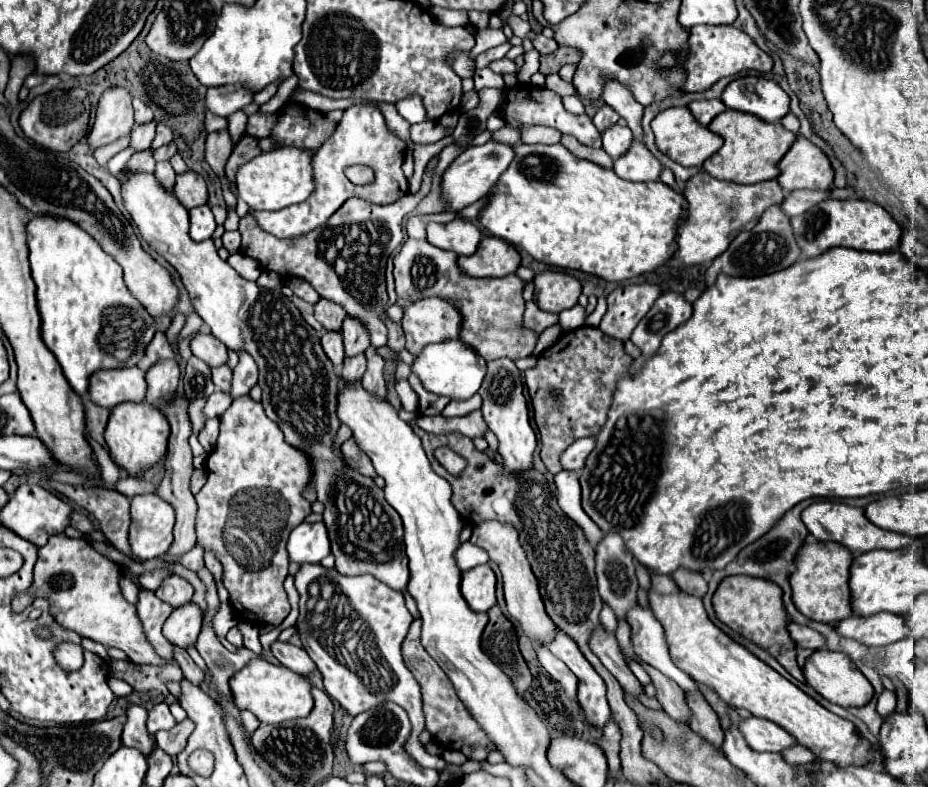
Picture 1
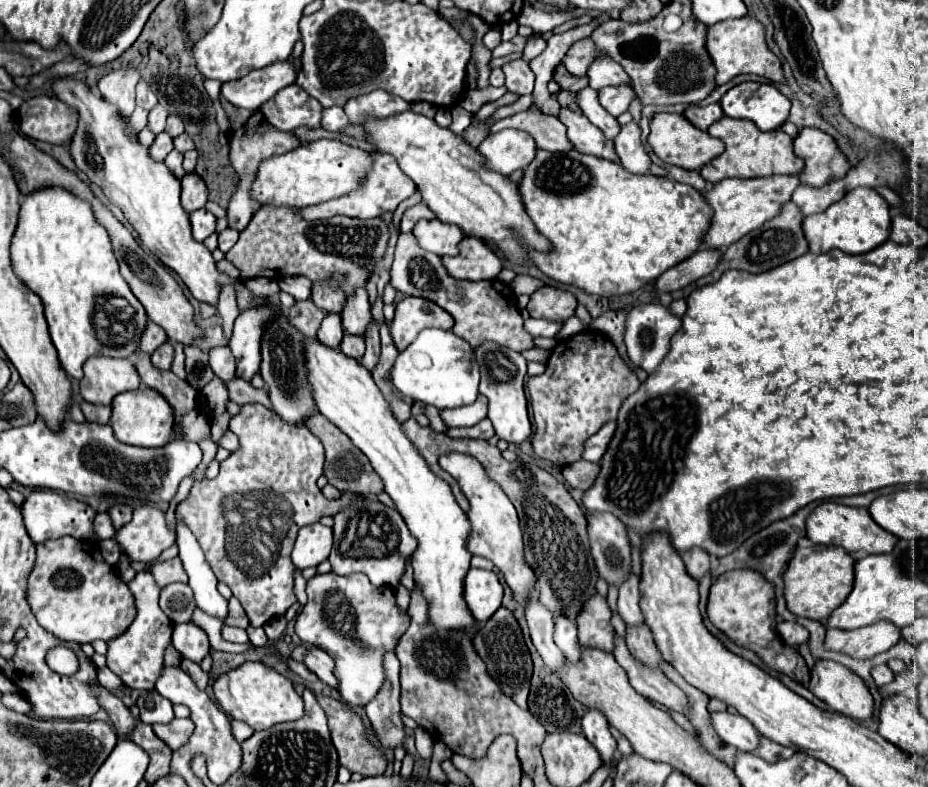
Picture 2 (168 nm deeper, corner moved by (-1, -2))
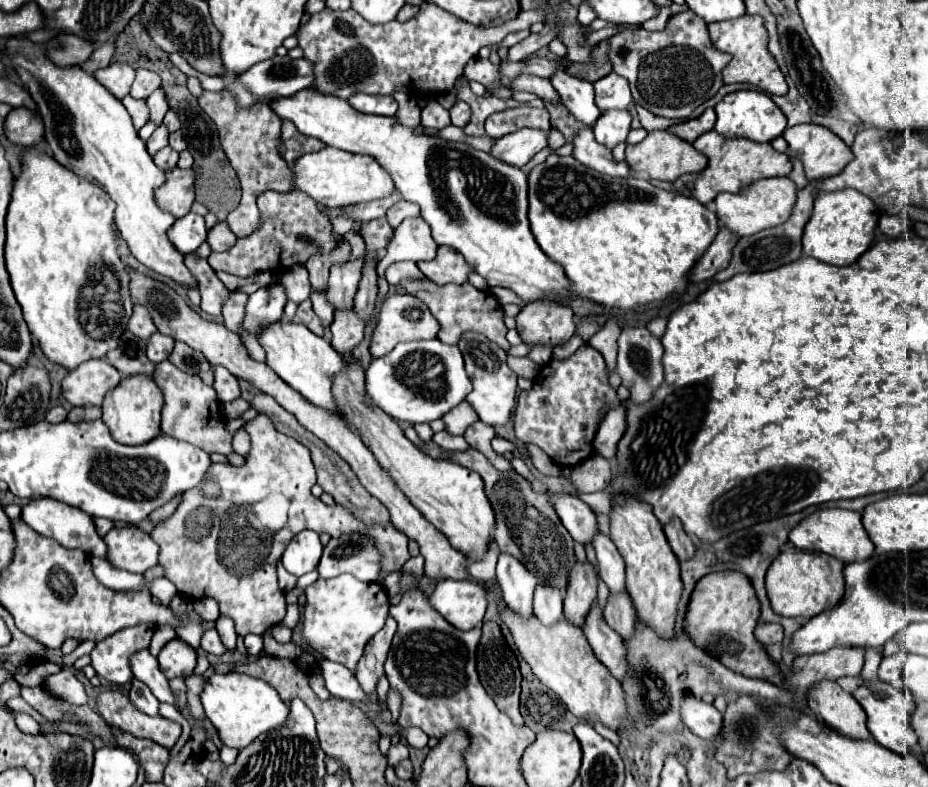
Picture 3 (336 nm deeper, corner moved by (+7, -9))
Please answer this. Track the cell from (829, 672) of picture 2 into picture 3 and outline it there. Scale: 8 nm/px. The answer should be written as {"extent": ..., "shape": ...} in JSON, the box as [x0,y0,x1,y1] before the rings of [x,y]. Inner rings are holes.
{"extent":[809,681,873,739],"shape":[[[821,681],[809,691],[809,709],[813,715],[833,727],[843,737],[851,739],[873,739],[865,721],[865,711],[853,695],[843,691],[835,681]]]}

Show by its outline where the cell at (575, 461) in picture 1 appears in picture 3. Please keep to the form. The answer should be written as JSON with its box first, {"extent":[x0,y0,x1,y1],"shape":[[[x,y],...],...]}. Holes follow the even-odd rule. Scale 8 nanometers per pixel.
{"extent":[595,405,625,459],"shape":[[[619,405],[605,415],[595,435],[595,451],[599,451],[605,459],[613,459],[613,453],[617,453],[617,441],[621,441],[621,433],[625,433],[625,405]]]}

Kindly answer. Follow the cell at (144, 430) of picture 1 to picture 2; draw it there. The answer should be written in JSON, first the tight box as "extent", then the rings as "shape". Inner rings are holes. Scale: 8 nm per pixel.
{"extent":[109,388,175,448],"shape":[[[139,388],[135,392],[117,394],[117,398],[113,398],[111,408],[113,414],[109,426],[113,428],[115,438],[123,444],[131,444],[139,448],[161,448],[173,438],[173,424],[175,424],[173,410],[165,402],[165,398],[161,398],[161,394],[157,394],[155,390]]]}

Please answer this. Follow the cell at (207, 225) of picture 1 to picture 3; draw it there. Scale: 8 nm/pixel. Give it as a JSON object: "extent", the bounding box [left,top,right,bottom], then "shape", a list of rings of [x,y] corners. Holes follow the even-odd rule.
{"extent":[167,213,207,253],"shape":[[[189,213],[189,215],[181,217],[181,219],[175,219],[171,229],[167,231],[167,237],[175,245],[177,251],[191,253],[207,239],[205,221],[203,221],[201,215]]]}

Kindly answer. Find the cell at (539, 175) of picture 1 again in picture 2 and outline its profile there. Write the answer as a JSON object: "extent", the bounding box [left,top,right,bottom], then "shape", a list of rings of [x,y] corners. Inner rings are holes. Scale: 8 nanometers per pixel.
{"extent":[519,150,711,296],"shape":[[[537,150],[533,162],[523,170],[519,194],[535,228],[551,242],[549,252],[529,250],[533,264],[553,280],[573,284],[597,296],[621,296],[635,292],[671,266],[689,258],[701,246],[701,238],[707,232],[711,218],[709,204],[693,186],[653,174],[635,176],[621,170],[615,162],[581,152],[565,156],[561,152]]]}

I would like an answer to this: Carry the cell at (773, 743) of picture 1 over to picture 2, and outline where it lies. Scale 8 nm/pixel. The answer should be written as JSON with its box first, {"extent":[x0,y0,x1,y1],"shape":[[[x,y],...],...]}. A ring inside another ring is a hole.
{"extent":[711,712,761,752],"shape":[[[717,712],[717,714],[711,714],[711,720],[713,720],[713,728],[717,730],[717,734],[727,744],[733,744],[737,750],[753,752],[759,746],[761,734],[745,716]]]}

